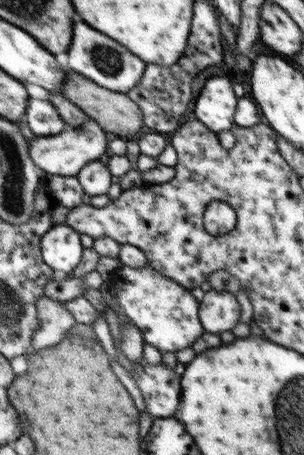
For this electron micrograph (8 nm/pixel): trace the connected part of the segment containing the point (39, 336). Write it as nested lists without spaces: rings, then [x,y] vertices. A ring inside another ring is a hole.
[[[49,296],[38,300],[39,328],[33,334],[33,350],[59,344],[76,324],[74,316],[59,302]]]

